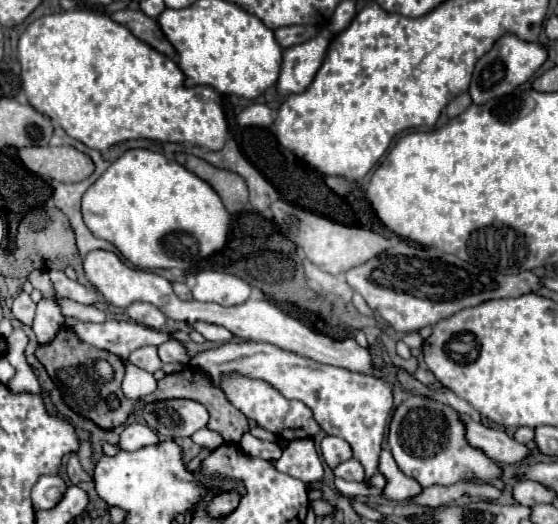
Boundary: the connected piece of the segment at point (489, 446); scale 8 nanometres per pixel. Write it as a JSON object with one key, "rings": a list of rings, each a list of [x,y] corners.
{"rings":[[[461,415],[461,419],[467,423],[467,441],[473,447],[481,449],[491,459],[495,459],[499,463],[521,463],[531,455],[527,445],[515,441],[503,429],[485,427],[481,423],[471,421],[465,415]]]}

